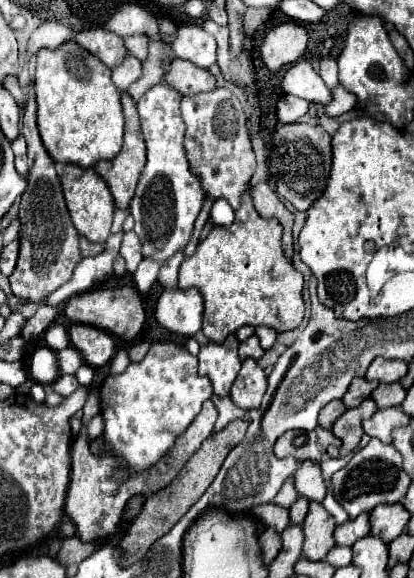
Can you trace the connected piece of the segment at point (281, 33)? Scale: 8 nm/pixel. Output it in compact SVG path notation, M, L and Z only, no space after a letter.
M283 23L271 29L265 36L260 55L270 71L278 71L287 63L301 59L307 47L307 33L301 25Z

